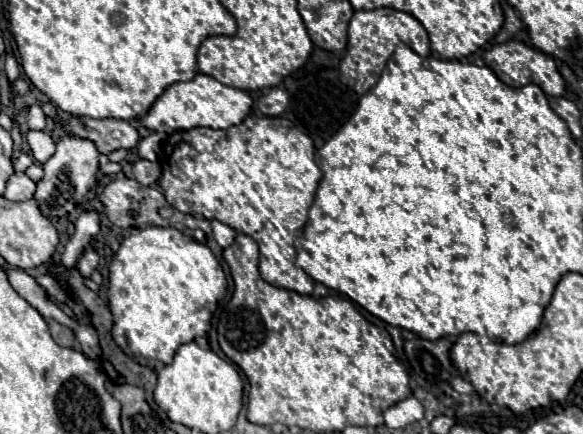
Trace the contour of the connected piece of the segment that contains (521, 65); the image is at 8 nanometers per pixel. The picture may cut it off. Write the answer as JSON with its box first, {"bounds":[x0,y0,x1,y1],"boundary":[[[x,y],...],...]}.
{"bounds":[484,40,566,96],"boundary":[[[508,40],[504,44],[494,44],[490,46],[484,54],[484,64],[508,86],[512,88],[520,88],[520,86],[526,86],[526,82],[532,82],[536,86],[540,86],[548,96],[564,96],[566,94],[566,82],[564,78],[560,76],[554,60],[540,52],[538,48],[532,48],[520,40]]]}

